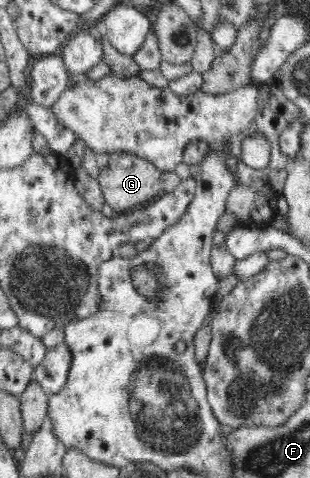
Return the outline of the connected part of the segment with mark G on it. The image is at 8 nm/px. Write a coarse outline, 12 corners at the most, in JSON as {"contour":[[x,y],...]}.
{"contour":[[126,152],[97,179],[114,213],[157,197],[162,172]]}

